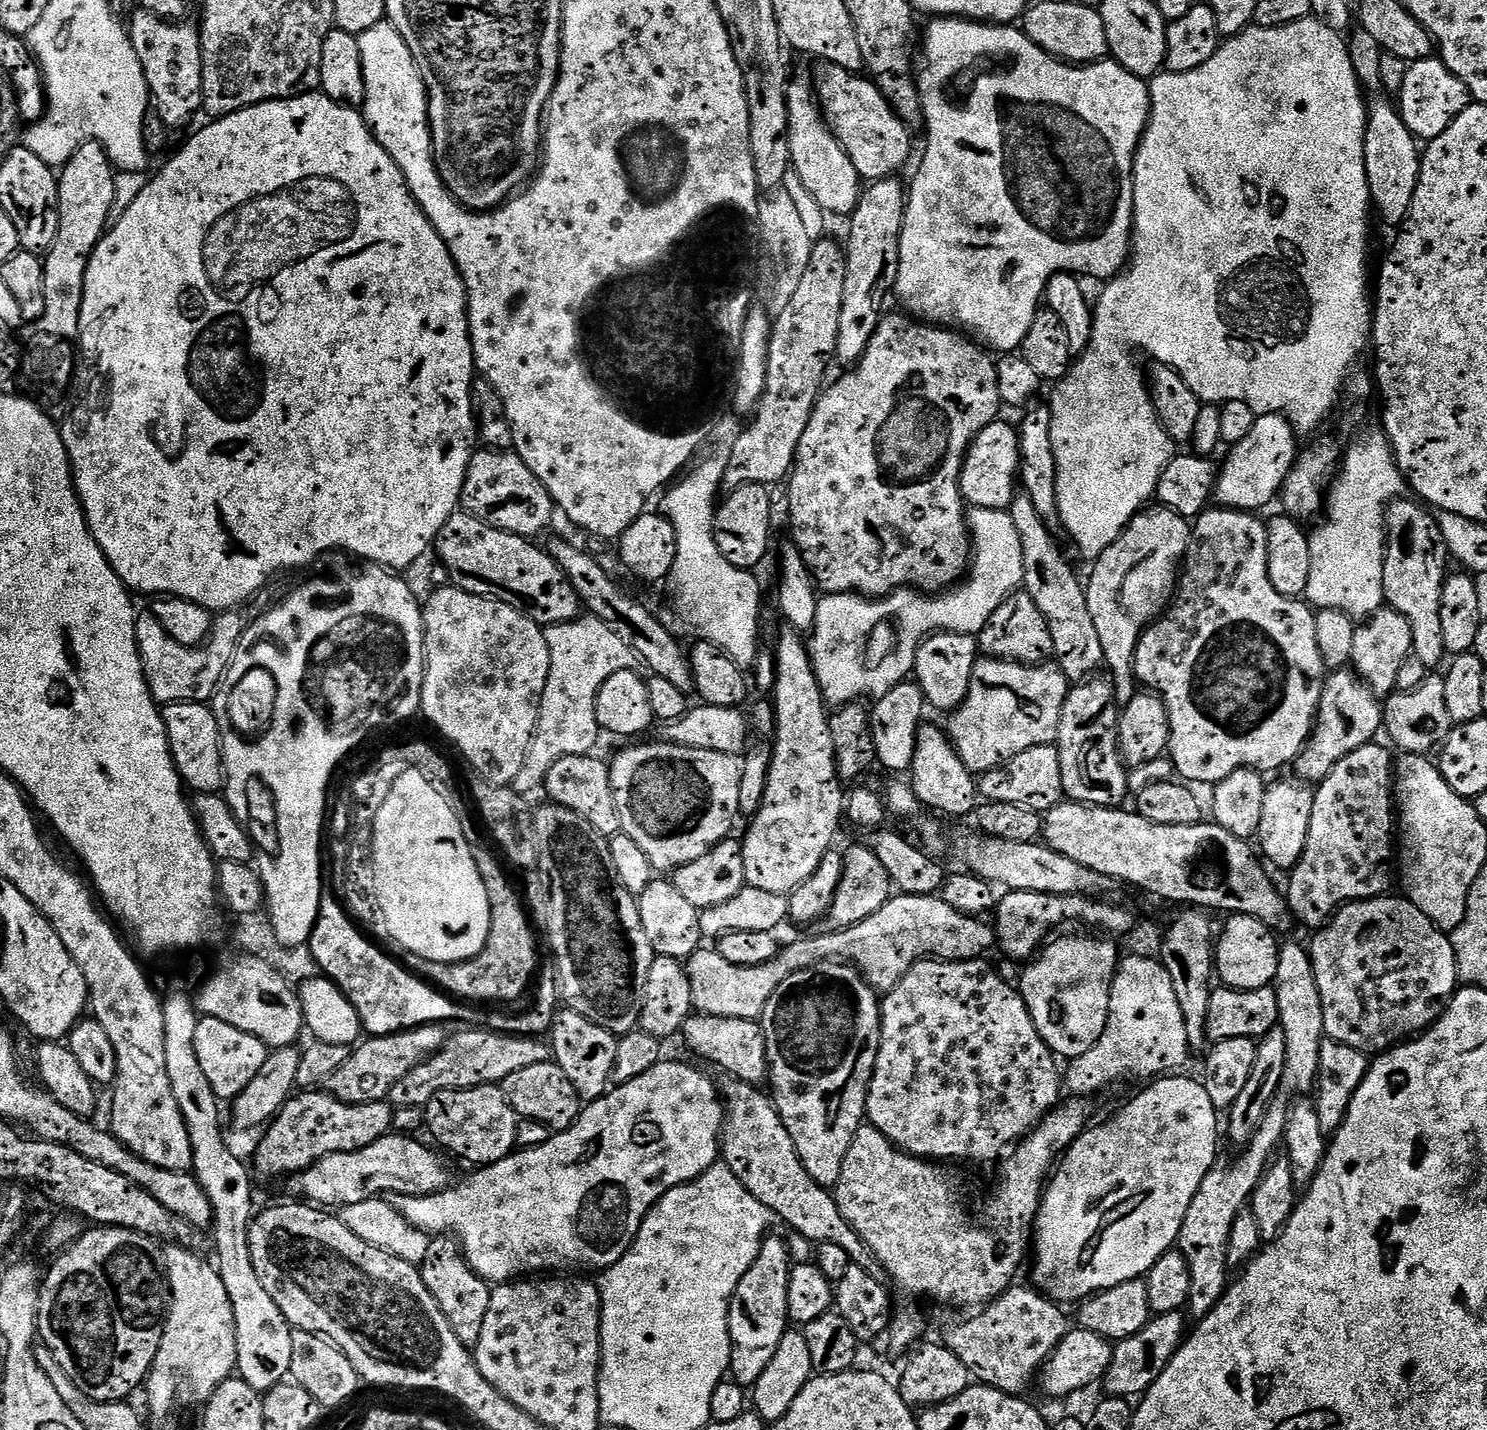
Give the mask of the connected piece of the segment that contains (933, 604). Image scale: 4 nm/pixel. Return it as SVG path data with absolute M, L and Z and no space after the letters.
M972 508L967 513L966 519L970 529L970 567L963 579L955 586L941 591L939 594L929 596L921 594L916 590L901 590L883 598L865 598L850 592L834 592L820 596L818 614L810 633L810 651L812 654L812 665L816 671L820 689L825 701L829 705L854 704L863 701L865 699L863 696L879 698L886 695L890 690L894 690L894 686L905 683L913 675L916 667L916 651L921 640L931 636L933 632L961 632L967 636L976 636L986 626L986 622L990 622L990 614L994 614L994 610L998 610L998 606L1002 606L1002 602L1011 592L1017 591L1023 585L1022 542L1018 542L1018 530L1014 530L1014 522L1008 516L1007 511L999 508Z

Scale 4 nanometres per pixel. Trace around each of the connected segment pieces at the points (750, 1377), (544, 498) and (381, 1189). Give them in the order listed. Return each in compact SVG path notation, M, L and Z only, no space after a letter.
M776 1234L769 1235L758 1250L758 1258L754 1258L754 1266L746 1270L742 1282L738 1282L734 1290L728 1307L728 1329L732 1339L730 1376L741 1386L751 1386L762 1378L762 1370L770 1366L770 1358L774 1358L778 1342L782 1342L784 1333L789 1331L786 1290L792 1265L787 1243L781 1237L779 1240Z
M486 447L473 451L470 458L460 508L498 530L525 538L536 538L539 532L546 531L554 513L552 495L515 451Z
M403 1134L381 1136L362 1150L323 1156L317 1164L299 1173L294 1183L305 1201L328 1210L339 1210L354 1202L380 1198L388 1194L384 1192L392 1192L393 1197L432 1196L443 1192L454 1180L444 1165L445 1157L435 1147L427 1148L418 1141Z

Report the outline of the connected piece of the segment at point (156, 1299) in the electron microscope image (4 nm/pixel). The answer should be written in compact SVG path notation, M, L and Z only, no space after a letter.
M92 1226L87 1230L81 1231L80 1237L72 1241L59 1253L60 1256L52 1264L52 1269L47 1269L46 1275L43 1277L40 1286L40 1309L38 1310L38 1318L36 1326L38 1329L39 1339L42 1344L48 1347L54 1356L55 1361L62 1366L62 1370L66 1372L66 1376L74 1382L83 1394L98 1401L99 1403L114 1403L116 1401L127 1401L128 1395L135 1390L136 1387L143 1385L147 1381L154 1358L158 1354L158 1346L162 1342L162 1334L164 1333L164 1321L168 1314L168 1302L170 1299L170 1289L168 1287L168 1278L162 1267L162 1248L153 1237L143 1236L134 1230L126 1230L125 1228L106 1228L103 1226Z

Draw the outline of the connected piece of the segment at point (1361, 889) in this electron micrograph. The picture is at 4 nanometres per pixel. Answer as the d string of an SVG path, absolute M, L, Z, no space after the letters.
M1380 742L1354 750L1315 789L1314 810L1310 814L1310 834L1306 850L1296 867L1291 869L1286 888L1288 911L1306 927L1319 930L1344 904L1383 896L1394 884L1394 756Z

